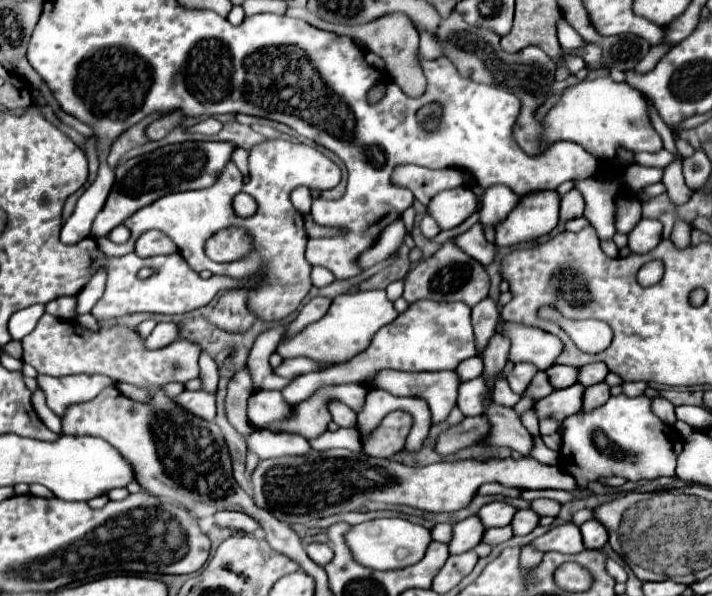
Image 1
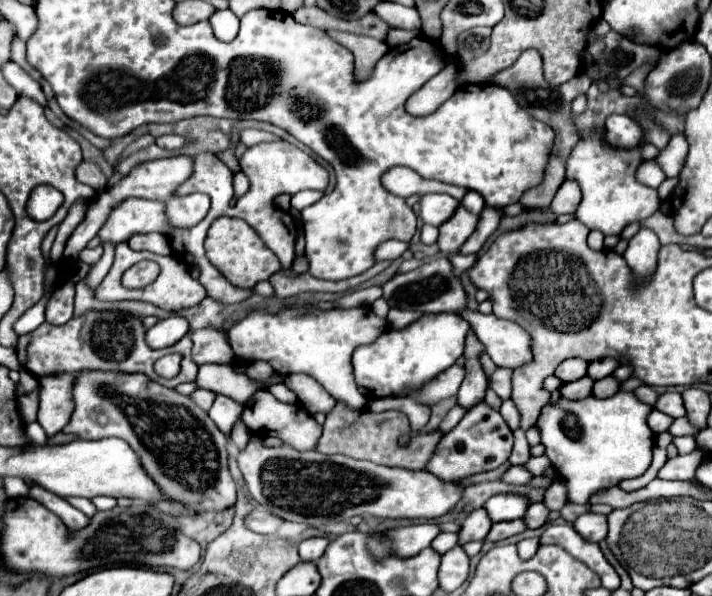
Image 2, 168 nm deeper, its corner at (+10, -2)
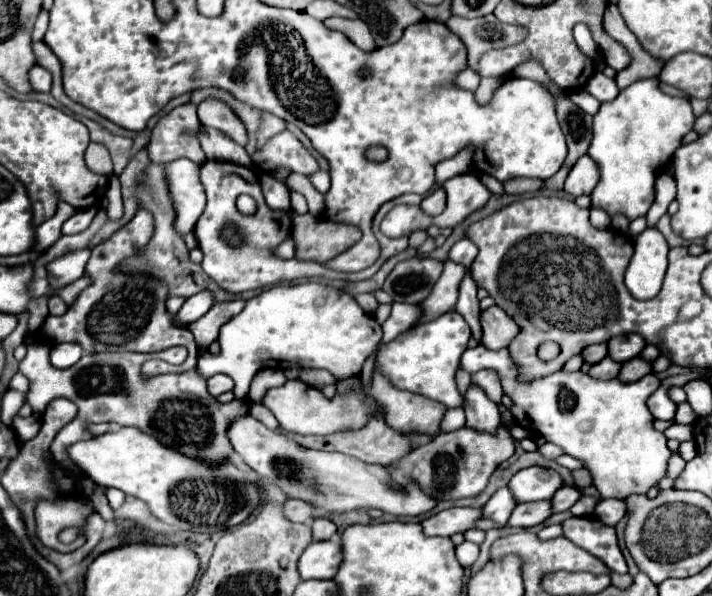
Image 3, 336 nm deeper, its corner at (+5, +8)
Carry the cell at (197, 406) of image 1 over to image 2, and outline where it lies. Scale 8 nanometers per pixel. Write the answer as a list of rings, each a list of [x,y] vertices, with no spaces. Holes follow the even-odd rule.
[[[198,388],[198,390],[192,394],[192,400],[194,400],[202,410],[210,410],[214,398],[216,398],[216,394],[214,394],[212,390],[204,390],[204,388]]]

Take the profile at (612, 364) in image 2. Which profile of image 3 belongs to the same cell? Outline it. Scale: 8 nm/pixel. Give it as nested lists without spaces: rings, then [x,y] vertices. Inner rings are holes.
[[[639,334],[629,336],[617,336],[607,342],[607,356],[617,362],[625,362],[629,358],[635,358],[645,346],[645,340]]]

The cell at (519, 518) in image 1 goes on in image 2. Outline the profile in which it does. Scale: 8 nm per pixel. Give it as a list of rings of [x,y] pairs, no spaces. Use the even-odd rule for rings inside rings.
[[[536,502],[536,504],[530,504],[526,516],[524,516],[524,522],[528,524],[528,528],[540,528],[548,522],[548,506],[544,502]]]

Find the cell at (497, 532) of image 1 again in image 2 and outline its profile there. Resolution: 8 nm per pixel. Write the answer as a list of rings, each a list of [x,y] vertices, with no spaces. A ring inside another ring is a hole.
[[[508,520],[508,522],[496,522],[488,534],[486,540],[490,542],[498,542],[498,540],[504,540],[508,536],[514,536],[514,534],[520,534],[526,530],[526,524],[524,520]]]

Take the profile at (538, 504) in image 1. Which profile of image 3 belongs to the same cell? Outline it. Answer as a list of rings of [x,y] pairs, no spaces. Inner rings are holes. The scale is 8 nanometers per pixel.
[[[573,470],[573,486],[575,488],[579,488],[579,490],[583,490],[585,486],[589,486],[591,484],[591,476],[589,476],[589,472],[587,470]]]

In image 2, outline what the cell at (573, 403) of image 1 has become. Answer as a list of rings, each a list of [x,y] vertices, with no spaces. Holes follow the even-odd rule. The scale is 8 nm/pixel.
[[[584,376],[580,380],[574,380],[574,382],[568,382],[560,388],[560,394],[566,396],[566,398],[586,398],[592,394],[592,386],[594,386],[594,380],[590,376]]]

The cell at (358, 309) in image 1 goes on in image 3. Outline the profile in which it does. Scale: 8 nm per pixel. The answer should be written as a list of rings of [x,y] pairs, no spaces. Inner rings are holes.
[[[307,282],[299,286],[273,286],[259,296],[247,300],[245,308],[241,314],[231,318],[219,334],[219,354],[209,354],[207,350],[201,352],[197,372],[201,376],[209,378],[215,374],[227,374],[235,380],[235,398],[245,400],[249,384],[257,370],[263,368],[277,368],[277,370],[287,370],[287,368],[325,368],[329,370],[337,380],[359,376],[363,362],[373,354],[373,350],[379,346],[383,338],[381,324],[373,314],[367,314],[355,300],[353,296],[325,284],[317,282]]]

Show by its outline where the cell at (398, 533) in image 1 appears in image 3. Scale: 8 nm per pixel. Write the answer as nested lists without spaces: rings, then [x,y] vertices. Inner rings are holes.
[[[449,508],[433,514],[421,522],[425,536],[451,536],[455,532],[465,532],[475,526],[481,512],[475,508]]]

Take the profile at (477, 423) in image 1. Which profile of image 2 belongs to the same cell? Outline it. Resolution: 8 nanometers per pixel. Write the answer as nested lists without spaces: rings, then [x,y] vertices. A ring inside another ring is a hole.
[[[338,402],[328,414],[324,422],[324,434],[316,444],[316,452],[320,454],[344,454],[356,460],[370,460],[384,466],[408,468],[408,470],[424,470],[428,456],[432,456],[436,442],[440,442],[442,434],[418,434],[410,430],[408,418],[402,412],[372,412],[368,408],[352,410],[346,404]],[[400,436],[408,436],[408,444],[400,444]]]

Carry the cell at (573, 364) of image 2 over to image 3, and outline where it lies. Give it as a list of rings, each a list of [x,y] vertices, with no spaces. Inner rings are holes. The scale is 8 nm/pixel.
[[[591,344],[589,348],[585,348],[585,352],[581,352],[581,356],[583,356],[583,360],[587,362],[587,364],[597,364],[599,360],[603,360],[605,356],[607,356],[607,350],[605,350],[605,344]]]

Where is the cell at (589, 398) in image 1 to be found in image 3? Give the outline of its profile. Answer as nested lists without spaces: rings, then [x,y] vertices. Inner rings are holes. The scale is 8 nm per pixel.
[[[631,358],[621,364],[621,372],[617,374],[617,378],[621,382],[635,382],[647,376],[649,372],[651,372],[651,362],[645,362],[643,358]]]

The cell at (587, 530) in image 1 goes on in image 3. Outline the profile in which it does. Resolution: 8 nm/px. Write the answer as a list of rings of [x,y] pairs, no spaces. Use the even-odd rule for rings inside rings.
[[[601,500],[595,506],[593,516],[607,526],[615,526],[625,516],[625,502],[623,500]]]

